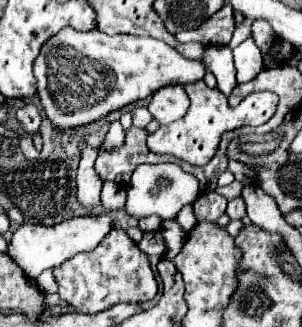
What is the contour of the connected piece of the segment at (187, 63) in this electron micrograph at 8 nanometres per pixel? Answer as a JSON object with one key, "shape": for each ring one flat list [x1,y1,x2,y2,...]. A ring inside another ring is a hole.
{"shape":[[64,27,46,41,36,59,34,73,46,117,58,129,72,129,102,119,128,103,146,99,160,87,200,81,206,75,206,65,200,59,182,57,174,47,152,37,110,37,98,29,80,33]]}

